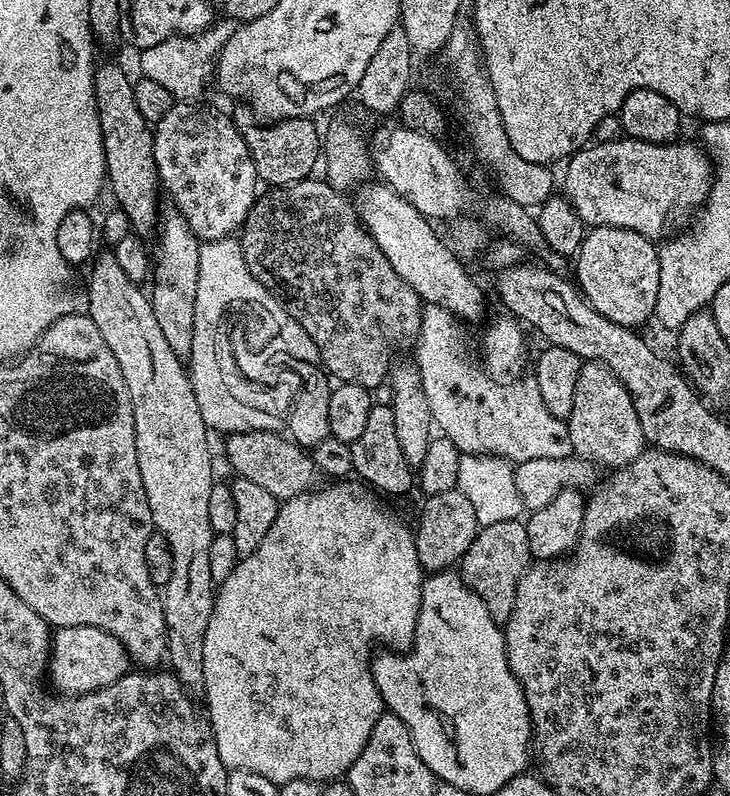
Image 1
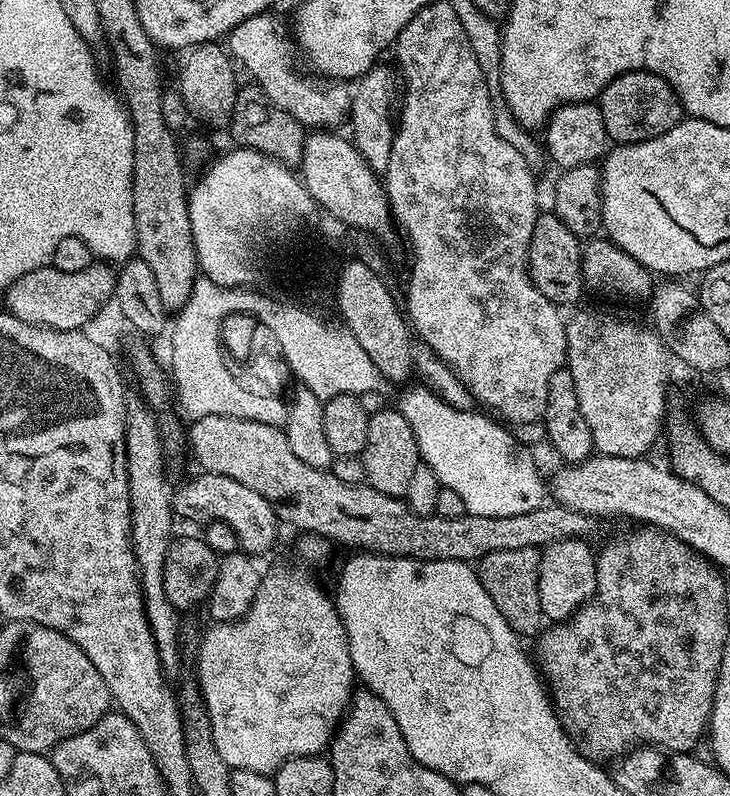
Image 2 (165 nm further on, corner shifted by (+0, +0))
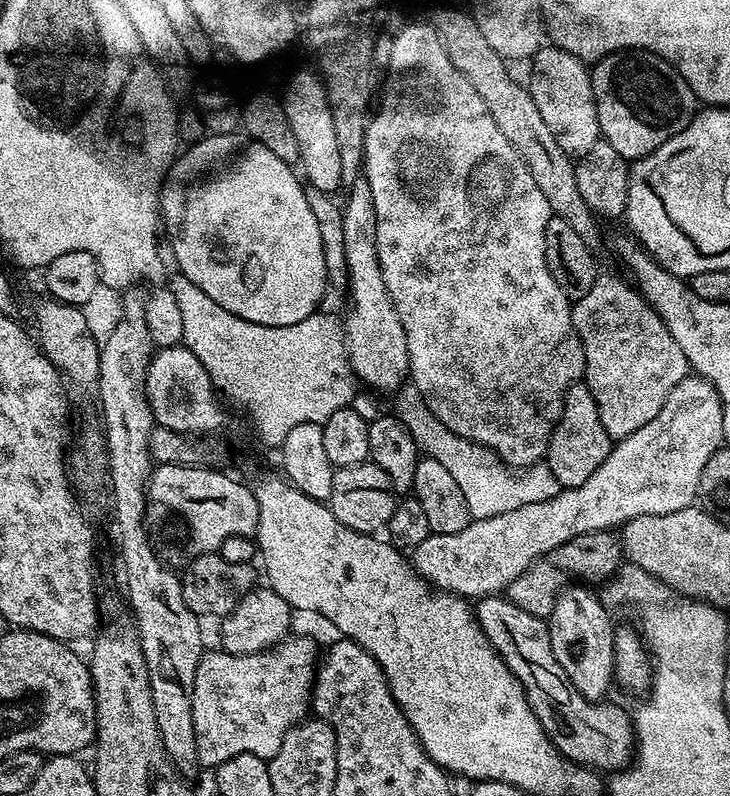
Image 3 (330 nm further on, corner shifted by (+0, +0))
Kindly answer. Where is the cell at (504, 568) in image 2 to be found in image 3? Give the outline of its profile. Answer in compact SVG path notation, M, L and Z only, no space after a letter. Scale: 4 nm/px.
M611 531L582 534L535 560L514 582L510 582L506 595L516 606L522 606L528 614L541 618L551 616L554 602L561 592L573 582L580 581L588 586L600 586L612 579L622 567L620 541Z

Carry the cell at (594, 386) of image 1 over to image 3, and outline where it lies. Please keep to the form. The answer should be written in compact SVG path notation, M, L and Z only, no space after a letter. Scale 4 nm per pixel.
M597 275L594 286L572 305L574 330L580 336L584 351L582 380L590 394L594 394L594 402L598 402L602 426L606 426L613 438L642 430L642 426L662 410L666 398L670 398L670 390L690 375L682 346L674 342L670 330L666 330L662 318L658 318L647 300L624 280Z

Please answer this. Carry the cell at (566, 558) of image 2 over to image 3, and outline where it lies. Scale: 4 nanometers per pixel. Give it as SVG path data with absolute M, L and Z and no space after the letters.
M588 586L565 588L554 602L554 610L546 623L550 630L550 646L554 646L554 658L558 658L558 666L566 670L566 678L570 678L574 687L588 700L600 702L607 697L604 695L608 687L614 684L616 628L608 617L609 609L603 599L592 592L595 591Z

